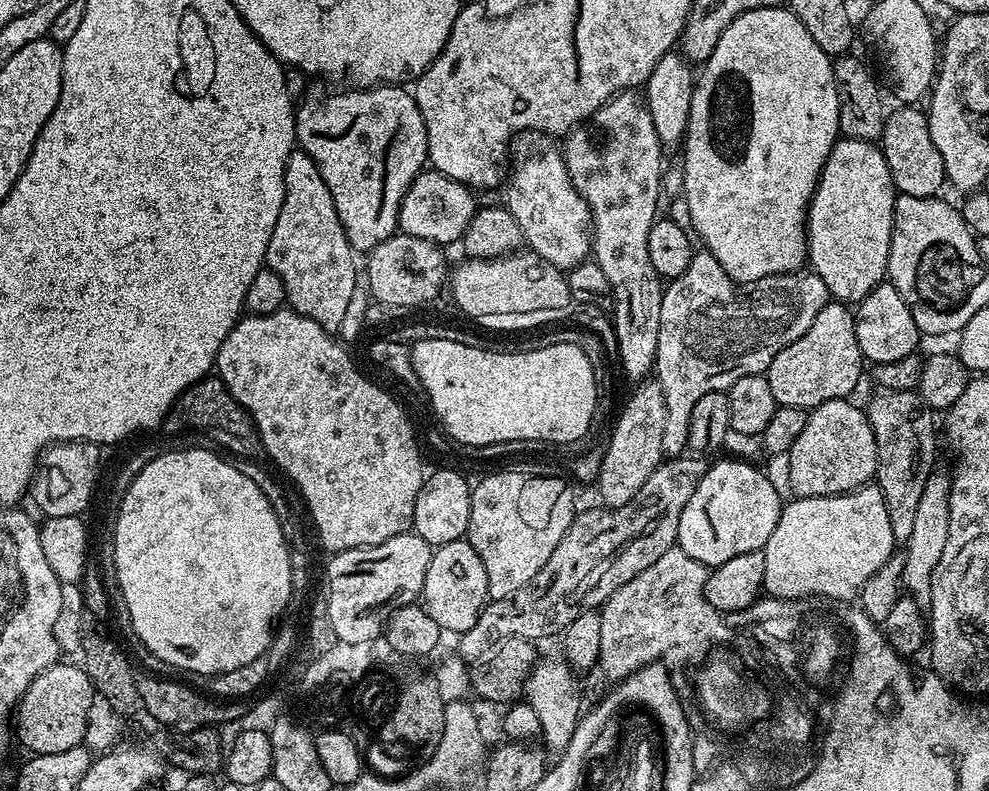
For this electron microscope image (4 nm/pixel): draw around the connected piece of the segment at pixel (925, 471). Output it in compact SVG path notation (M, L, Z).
M876 390L866 403L868 421L874 430L876 443L875 487L880 489L890 514L890 530L894 530L897 545L907 545L914 517L922 498L922 486L934 471L936 460L936 420L933 409L920 397L919 391Z

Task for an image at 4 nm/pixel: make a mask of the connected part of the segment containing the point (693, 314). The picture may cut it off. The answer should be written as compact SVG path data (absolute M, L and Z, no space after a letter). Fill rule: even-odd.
M706 250L697 251L690 266L686 266L680 276L667 281L662 298L654 376L666 402L666 426L662 426L665 457L675 458L688 448L690 410L694 410L694 402L698 402L702 394L727 392L738 378L767 373L774 354L790 346L790 342L798 342L798 338L814 326L814 318L818 318L818 312L828 303L830 297L826 282L811 270L783 272L758 278L749 284L738 284L726 274L726 270L722 270L714 254Z

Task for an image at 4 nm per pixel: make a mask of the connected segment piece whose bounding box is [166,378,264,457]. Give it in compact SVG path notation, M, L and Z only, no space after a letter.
M205 378L196 384L192 384L180 395L179 400L168 412L166 417L166 428L176 432L180 428L180 420L184 424L189 424L192 428L197 428L200 432L205 432L213 445L221 444L224 448L229 448L236 456L256 456L264 452L264 443L260 440L260 432L256 424L252 421L252 416L237 400L232 397L230 390L219 378Z

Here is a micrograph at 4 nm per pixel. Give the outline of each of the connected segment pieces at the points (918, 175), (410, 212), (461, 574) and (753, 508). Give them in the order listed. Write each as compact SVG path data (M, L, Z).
M900 106L897 109L897 112L887 113L884 132L878 141L892 171L897 193L914 198L936 196L939 188L945 187L946 177L942 154L938 154L938 146L934 146L934 138L930 136L928 117L916 106Z
M421 170L400 203L399 231L403 235L422 238L437 246L452 244L455 240L457 243L478 211L478 203L472 197L472 192L469 185L446 174L435 170Z
M467 538L446 542L433 551L426 566L420 600L426 614L430 614L430 618L434 618L434 622L438 622L445 633L459 634L470 630L470 626L478 622L488 600L488 579L486 566L482 566L482 558L478 558L478 550L474 550Z
M720 460L705 471L694 494L690 494L690 502L686 502L678 518L676 544L700 564L717 568L722 562L730 562L730 558L738 558L738 554L761 551L770 534L774 534L774 526L778 526L781 507L780 492L766 473L744 460Z

